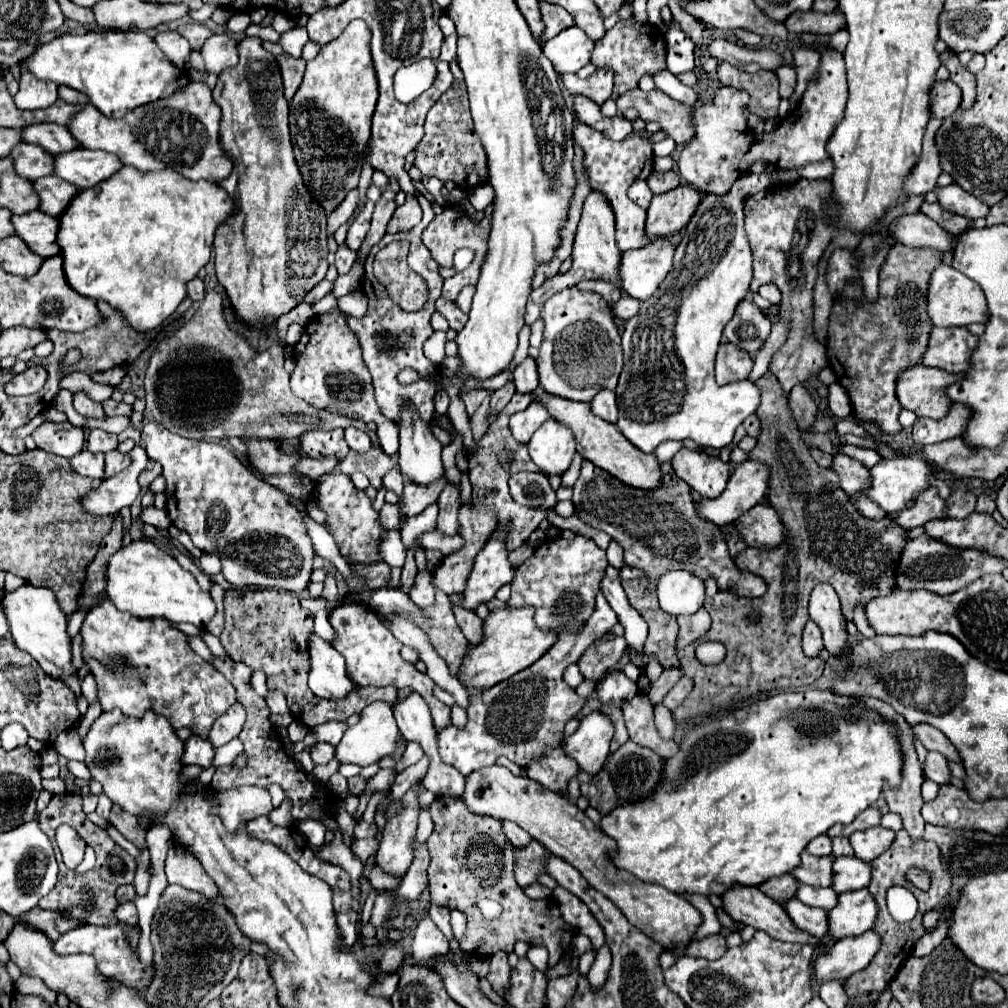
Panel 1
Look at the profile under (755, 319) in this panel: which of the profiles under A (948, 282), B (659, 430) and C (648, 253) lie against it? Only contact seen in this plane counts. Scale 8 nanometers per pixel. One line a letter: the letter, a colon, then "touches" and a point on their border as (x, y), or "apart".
A: apart
B: touches (734, 313)
C: apart

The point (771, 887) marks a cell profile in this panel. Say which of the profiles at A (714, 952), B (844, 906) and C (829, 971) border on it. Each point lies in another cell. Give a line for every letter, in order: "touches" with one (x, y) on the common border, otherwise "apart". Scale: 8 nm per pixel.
A: apart
B: apart
C: apart

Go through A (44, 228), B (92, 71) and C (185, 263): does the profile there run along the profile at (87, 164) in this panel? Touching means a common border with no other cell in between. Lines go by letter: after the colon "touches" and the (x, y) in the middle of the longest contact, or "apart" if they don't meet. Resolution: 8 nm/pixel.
A: apart
B: apart
C: touches (102, 181)

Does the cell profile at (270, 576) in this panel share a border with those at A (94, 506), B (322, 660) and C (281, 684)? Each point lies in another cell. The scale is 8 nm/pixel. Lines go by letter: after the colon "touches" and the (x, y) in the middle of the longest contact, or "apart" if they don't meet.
A: touches (145, 450)
B: apart
C: touches (277, 589)

